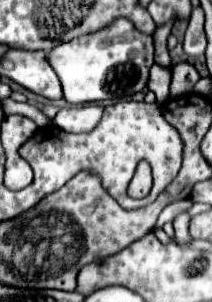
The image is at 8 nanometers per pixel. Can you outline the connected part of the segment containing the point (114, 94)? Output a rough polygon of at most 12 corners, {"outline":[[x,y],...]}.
{"outline":[[119,18],[47,54],[69,104],[143,92],[153,38]]}

